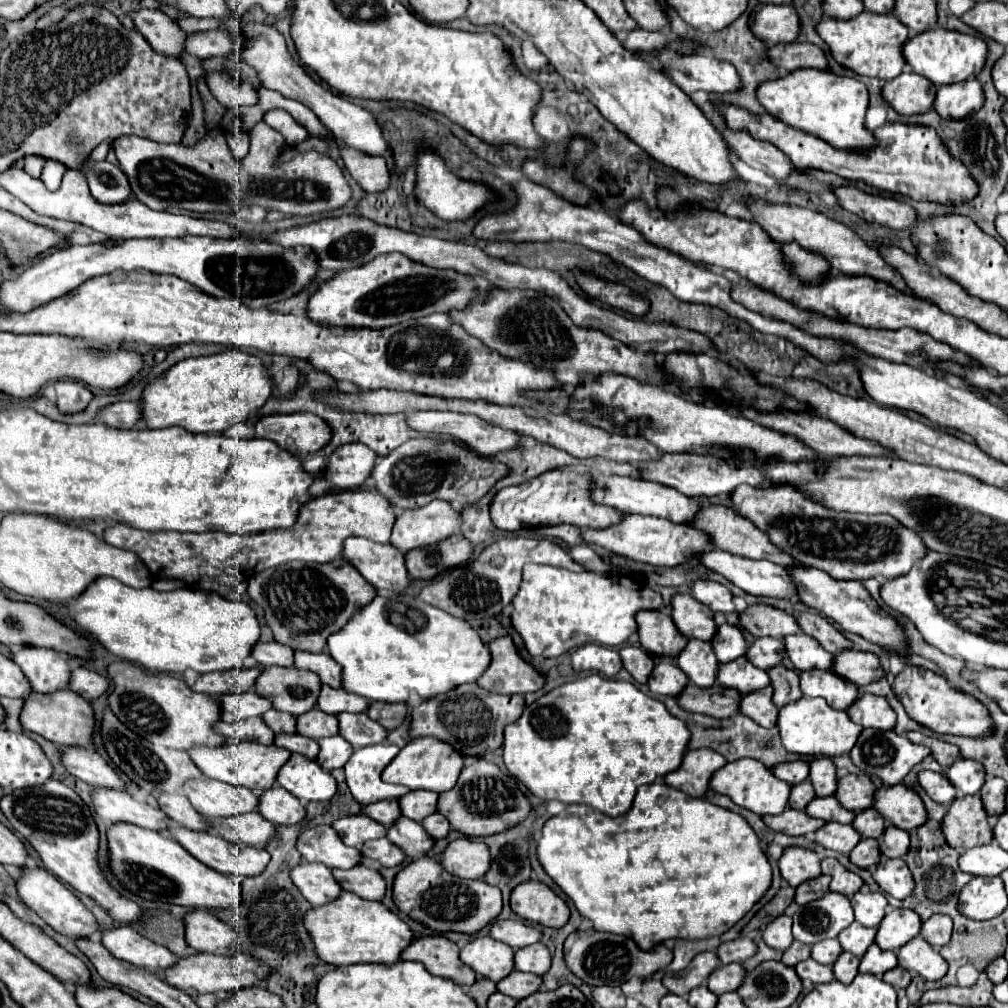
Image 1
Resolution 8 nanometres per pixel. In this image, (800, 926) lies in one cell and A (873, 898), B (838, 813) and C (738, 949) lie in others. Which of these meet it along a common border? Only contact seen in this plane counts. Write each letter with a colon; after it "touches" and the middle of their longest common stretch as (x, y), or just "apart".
A: touches (852, 908)
B: apart
C: apart

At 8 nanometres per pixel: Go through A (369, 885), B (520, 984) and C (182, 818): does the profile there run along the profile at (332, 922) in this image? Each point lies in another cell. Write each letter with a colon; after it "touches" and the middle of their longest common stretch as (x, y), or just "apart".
A: touches (361, 896)
B: apart
C: apart

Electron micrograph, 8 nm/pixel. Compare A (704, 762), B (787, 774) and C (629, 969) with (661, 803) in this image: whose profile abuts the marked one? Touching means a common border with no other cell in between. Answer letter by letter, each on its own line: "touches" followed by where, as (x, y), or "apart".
A: touches (680, 789)
B: apart
C: touches (627, 937)

